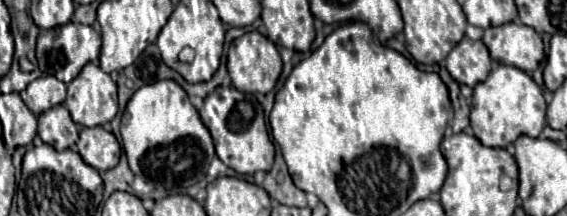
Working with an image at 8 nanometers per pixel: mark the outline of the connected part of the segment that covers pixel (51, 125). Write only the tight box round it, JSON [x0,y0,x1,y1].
[39,105,79,151]

